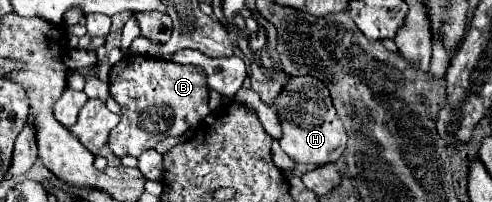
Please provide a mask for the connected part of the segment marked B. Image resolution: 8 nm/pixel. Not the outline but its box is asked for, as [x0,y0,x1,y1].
[107,53,209,157]

